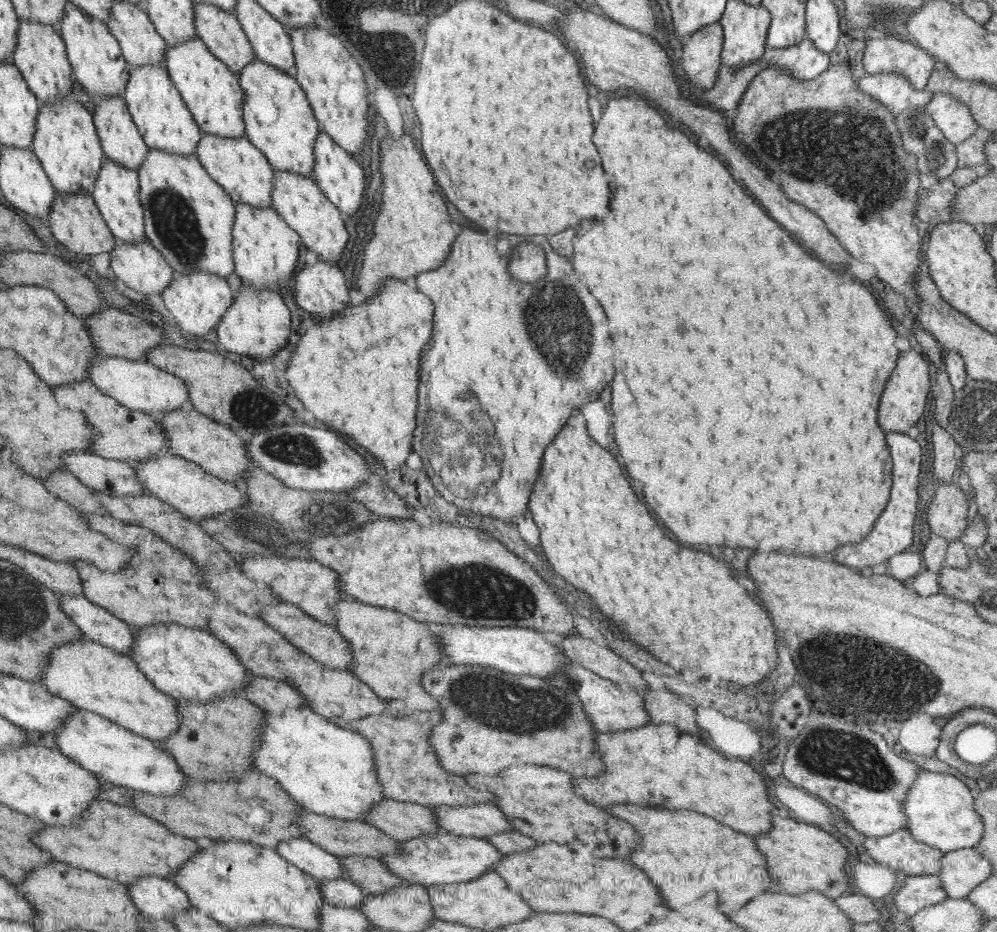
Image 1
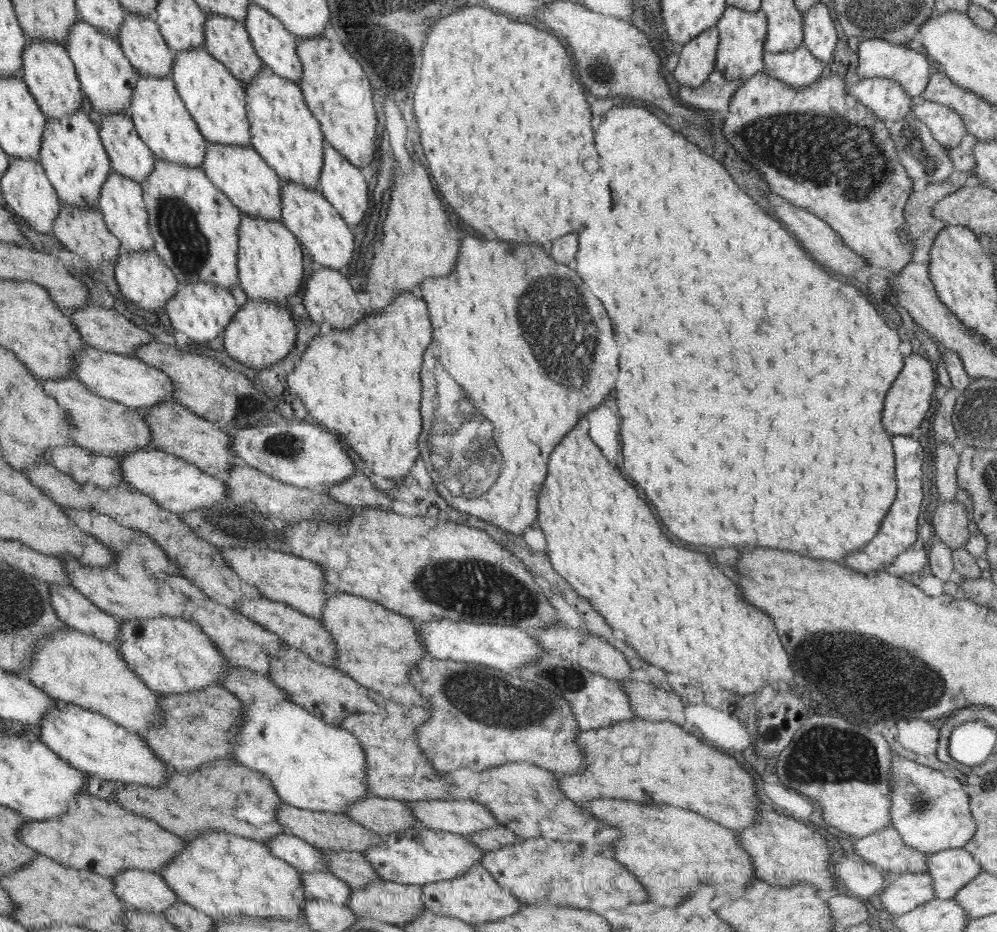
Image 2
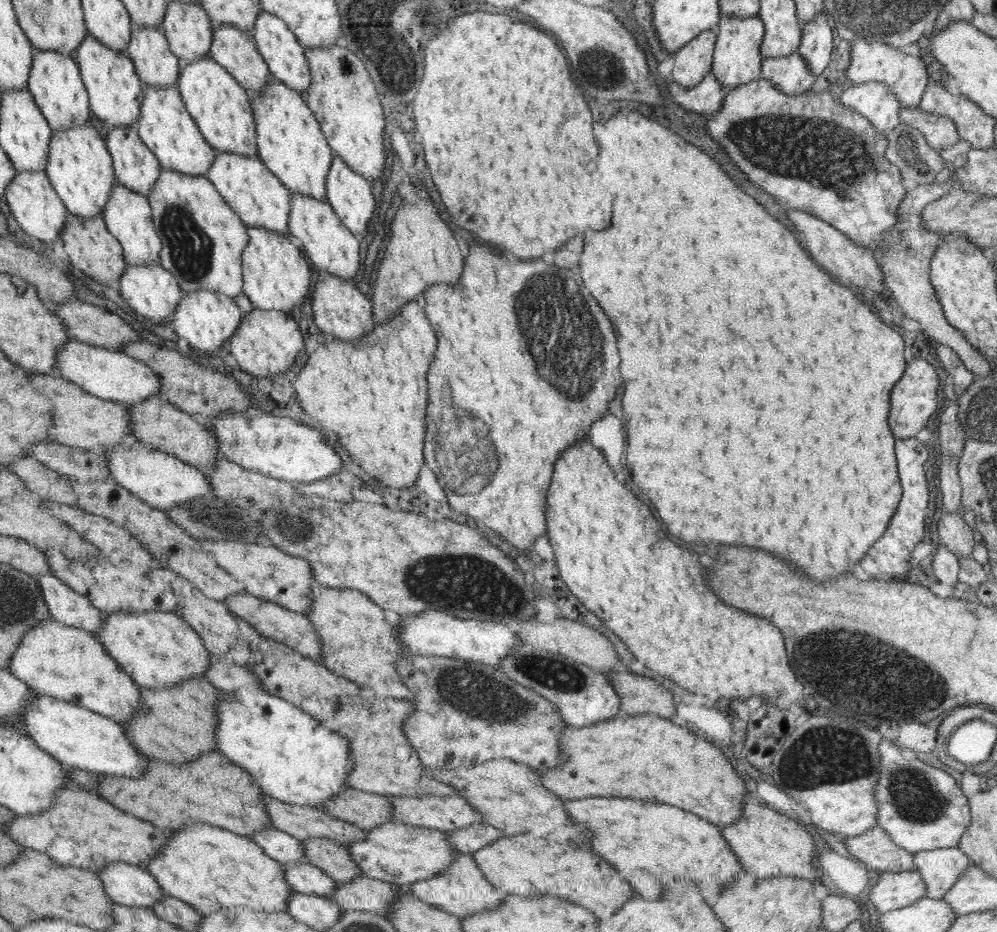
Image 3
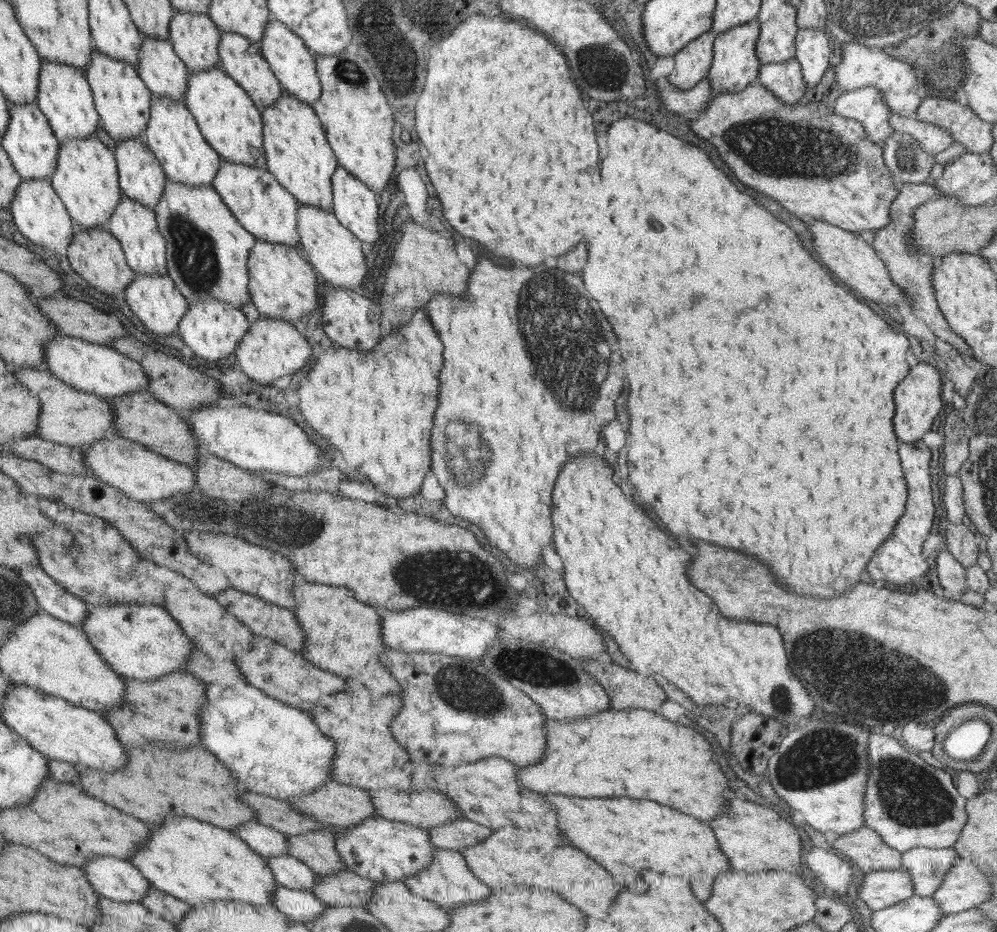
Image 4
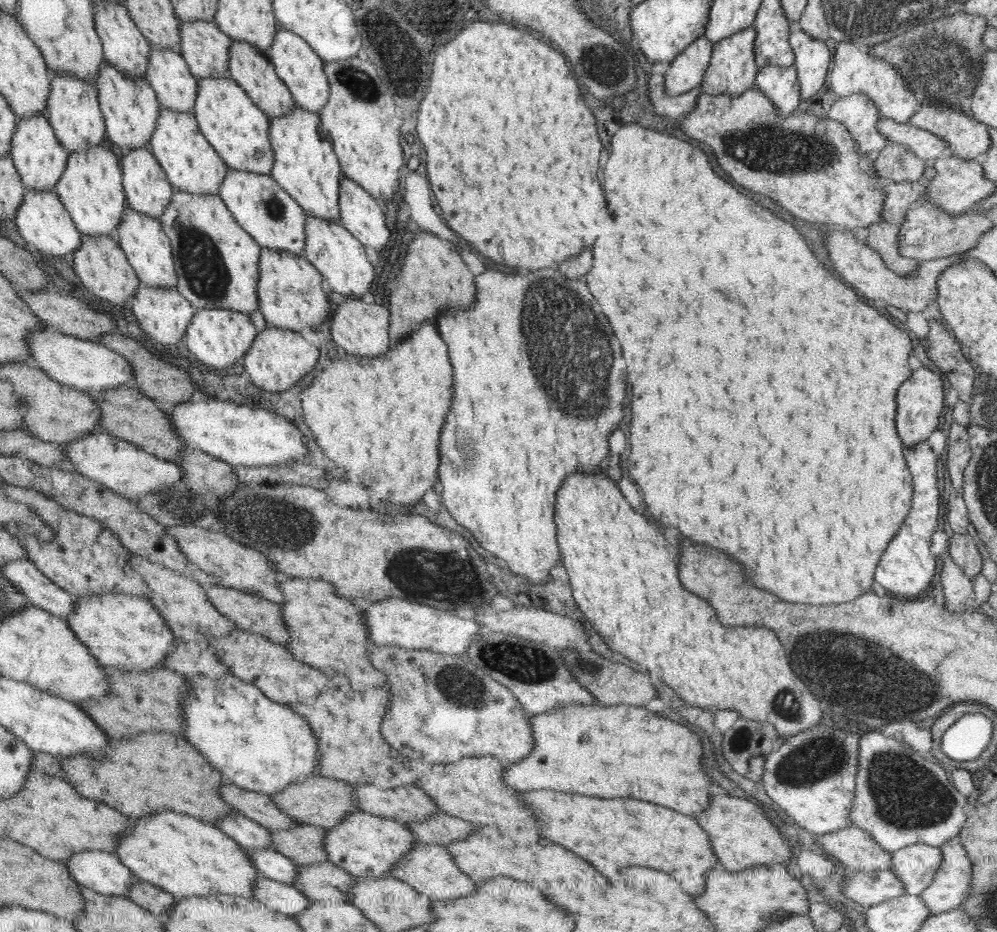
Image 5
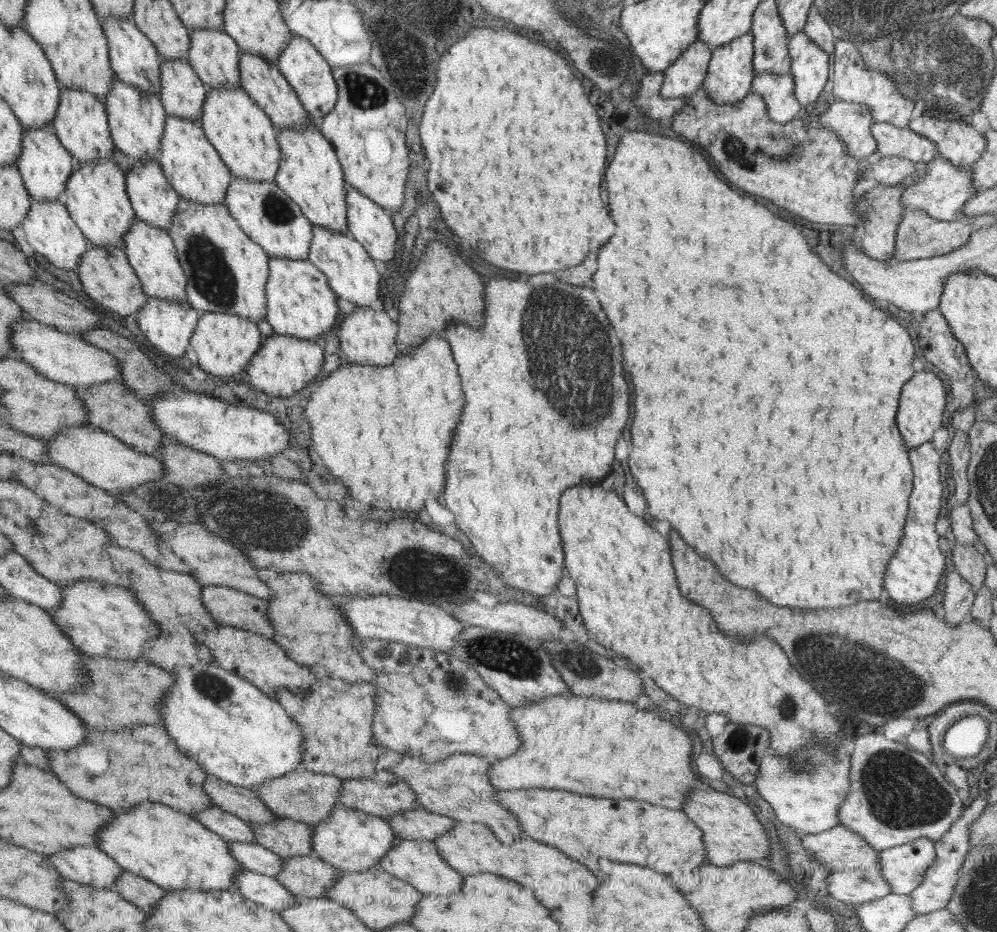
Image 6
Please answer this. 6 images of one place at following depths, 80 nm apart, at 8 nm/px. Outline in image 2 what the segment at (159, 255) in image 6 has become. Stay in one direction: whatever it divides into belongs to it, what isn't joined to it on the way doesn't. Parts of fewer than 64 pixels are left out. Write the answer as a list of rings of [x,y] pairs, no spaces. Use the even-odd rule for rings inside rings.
[[[112,170],[101,188],[99,210],[104,215],[106,227],[121,241],[126,250],[139,252],[154,251],[154,239],[150,234],[148,207],[145,205],[141,184]]]

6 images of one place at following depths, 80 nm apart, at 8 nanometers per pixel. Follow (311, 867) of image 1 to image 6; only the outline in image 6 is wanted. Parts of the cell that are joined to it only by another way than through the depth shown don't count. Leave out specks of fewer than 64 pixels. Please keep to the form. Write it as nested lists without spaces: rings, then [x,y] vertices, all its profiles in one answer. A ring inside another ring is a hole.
[[[218,806],[193,812],[192,816],[206,828],[218,833],[229,842],[256,843],[255,832],[249,821],[226,812]]]

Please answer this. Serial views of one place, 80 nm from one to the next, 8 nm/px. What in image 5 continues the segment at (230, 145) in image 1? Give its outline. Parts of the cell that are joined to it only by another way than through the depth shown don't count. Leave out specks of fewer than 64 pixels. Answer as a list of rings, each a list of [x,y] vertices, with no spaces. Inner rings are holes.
[[[228,168],[219,195],[232,212],[233,218],[262,247],[304,256],[307,238],[305,209],[271,175]]]

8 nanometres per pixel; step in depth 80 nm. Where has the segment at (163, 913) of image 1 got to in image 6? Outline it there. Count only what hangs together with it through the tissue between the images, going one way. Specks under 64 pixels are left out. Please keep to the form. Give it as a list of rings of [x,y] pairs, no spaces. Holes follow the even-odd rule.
[[[73,846],[48,856],[64,879],[113,889],[117,878],[126,870],[98,846]]]

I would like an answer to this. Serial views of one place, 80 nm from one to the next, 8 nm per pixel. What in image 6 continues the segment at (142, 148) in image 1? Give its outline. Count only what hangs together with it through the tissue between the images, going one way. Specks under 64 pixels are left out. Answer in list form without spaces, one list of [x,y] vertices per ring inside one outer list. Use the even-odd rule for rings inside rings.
[[[136,159],[133,162],[135,166],[125,174],[126,186],[128,187],[129,199],[132,202],[136,216],[150,226],[156,226],[160,230],[168,231],[171,220],[177,210],[178,201],[181,196],[177,189],[166,178],[166,174],[161,169],[158,160],[154,159]]]

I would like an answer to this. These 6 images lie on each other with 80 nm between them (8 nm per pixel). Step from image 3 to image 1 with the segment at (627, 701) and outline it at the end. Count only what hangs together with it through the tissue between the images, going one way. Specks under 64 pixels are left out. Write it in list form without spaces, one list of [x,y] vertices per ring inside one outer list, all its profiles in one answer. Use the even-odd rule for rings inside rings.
[[[650,688],[642,696],[642,700],[652,723],[672,724],[681,731],[698,734],[699,727],[695,724],[696,716],[693,710],[686,703],[678,700],[675,693],[666,694]]]

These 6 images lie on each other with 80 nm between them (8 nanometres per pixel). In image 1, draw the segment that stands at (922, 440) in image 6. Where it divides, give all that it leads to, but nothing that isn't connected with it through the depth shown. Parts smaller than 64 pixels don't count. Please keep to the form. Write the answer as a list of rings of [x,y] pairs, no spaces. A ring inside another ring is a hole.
[[[914,349],[900,351],[896,370],[890,373],[884,394],[882,394],[882,400],[880,400],[878,424],[882,426],[882,430],[906,433],[910,428],[916,426],[924,413],[928,392],[930,392],[930,372],[928,370],[930,370],[928,362],[920,353]]]

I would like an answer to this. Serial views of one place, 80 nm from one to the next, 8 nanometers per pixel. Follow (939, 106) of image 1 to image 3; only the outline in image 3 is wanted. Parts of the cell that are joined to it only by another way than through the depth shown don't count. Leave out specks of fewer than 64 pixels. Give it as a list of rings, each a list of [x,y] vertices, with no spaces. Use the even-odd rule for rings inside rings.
[[[920,106],[913,109],[902,108],[899,120],[900,123],[916,127],[924,135],[929,145],[938,152],[954,146],[961,139],[957,126],[950,117],[924,113]]]

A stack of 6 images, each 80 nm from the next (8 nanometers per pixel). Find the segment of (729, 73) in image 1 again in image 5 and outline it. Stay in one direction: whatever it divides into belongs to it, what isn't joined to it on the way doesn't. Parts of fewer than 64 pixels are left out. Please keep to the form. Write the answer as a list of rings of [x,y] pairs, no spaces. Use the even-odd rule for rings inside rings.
[[[652,73],[648,78],[650,102],[654,104],[657,114],[667,116],[670,119],[681,119],[682,116],[694,110],[698,97],[702,93],[702,85],[700,84],[684,94],[670,96],[665,89],[663,76]]]

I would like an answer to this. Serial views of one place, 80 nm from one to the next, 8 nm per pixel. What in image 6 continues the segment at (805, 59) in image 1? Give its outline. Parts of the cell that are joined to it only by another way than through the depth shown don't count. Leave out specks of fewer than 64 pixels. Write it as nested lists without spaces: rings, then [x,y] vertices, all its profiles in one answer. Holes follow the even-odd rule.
[[[757,74],[753,78],[752,92],[759,94],[767,104],[769,117],[777,123],[786,124],[794,119],[801,108],[795,97],[792,74]]]

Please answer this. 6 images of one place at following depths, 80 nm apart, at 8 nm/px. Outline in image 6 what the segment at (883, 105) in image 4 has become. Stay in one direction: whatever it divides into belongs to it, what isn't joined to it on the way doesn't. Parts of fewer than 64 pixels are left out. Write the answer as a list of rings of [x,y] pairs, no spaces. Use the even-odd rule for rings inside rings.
[[[836,100],[826,113],[814,116],[824,129],[832,129],[847,144],[847,153],[856,159],[864,159],[877,152],[878,141],[871,133],[874,123],[870,107],[864,103]]]

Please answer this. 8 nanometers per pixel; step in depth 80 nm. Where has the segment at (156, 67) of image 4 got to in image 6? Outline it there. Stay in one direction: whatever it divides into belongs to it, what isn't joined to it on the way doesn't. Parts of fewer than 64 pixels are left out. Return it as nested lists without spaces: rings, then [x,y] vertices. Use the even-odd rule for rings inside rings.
[[[161,58],[162,86],[159,98],[168,116],[200,122],[210,86],[202,82],[188,60]]]

